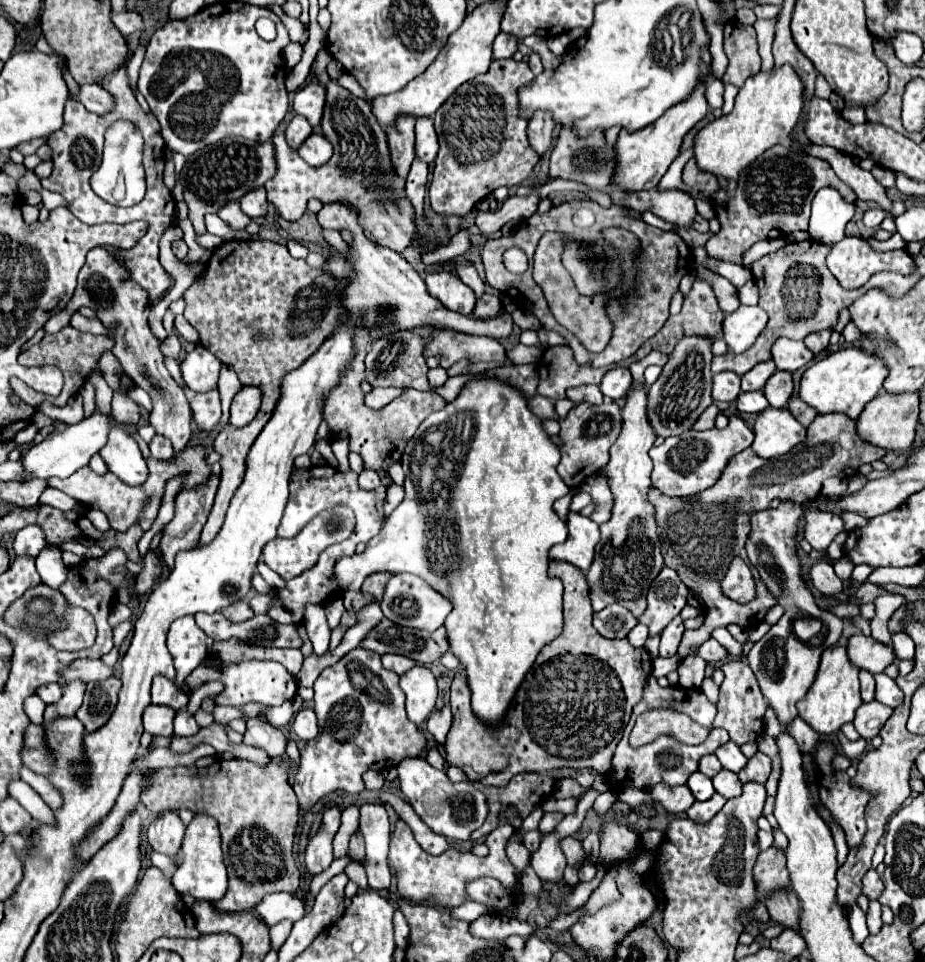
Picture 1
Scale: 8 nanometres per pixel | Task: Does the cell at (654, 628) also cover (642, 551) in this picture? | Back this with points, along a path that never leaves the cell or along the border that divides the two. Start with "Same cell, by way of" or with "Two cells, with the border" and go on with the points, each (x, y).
Two cells, with the border (638, 619), (646, 610), (646, 597), (651, 587), (651, 582), (655, 580), (664, 566)

